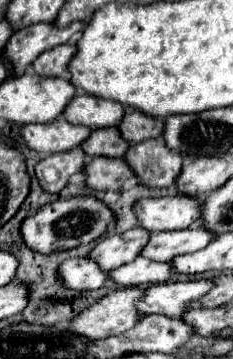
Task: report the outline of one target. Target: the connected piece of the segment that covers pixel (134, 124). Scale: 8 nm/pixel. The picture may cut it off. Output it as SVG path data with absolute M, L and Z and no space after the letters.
M132 110L132 112L126 112L126 116L124 116L124 120L120 122L118 128L120 128L122 136L130 144L138 144L142 140L162 136L162 132L164 132L164 120L158 120L158 118L146 116L144 112Z

